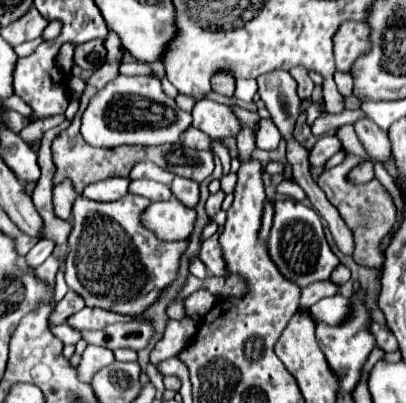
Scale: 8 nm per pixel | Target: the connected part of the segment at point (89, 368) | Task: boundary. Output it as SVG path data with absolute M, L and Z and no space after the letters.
M90 344L82 354L82 360L80 360L80 366L78 366L78 378L84 384L92 384L92 376L96 374L96 370L102 370L112 360L114 360L114 354L110 350L104 350L102 346Z

